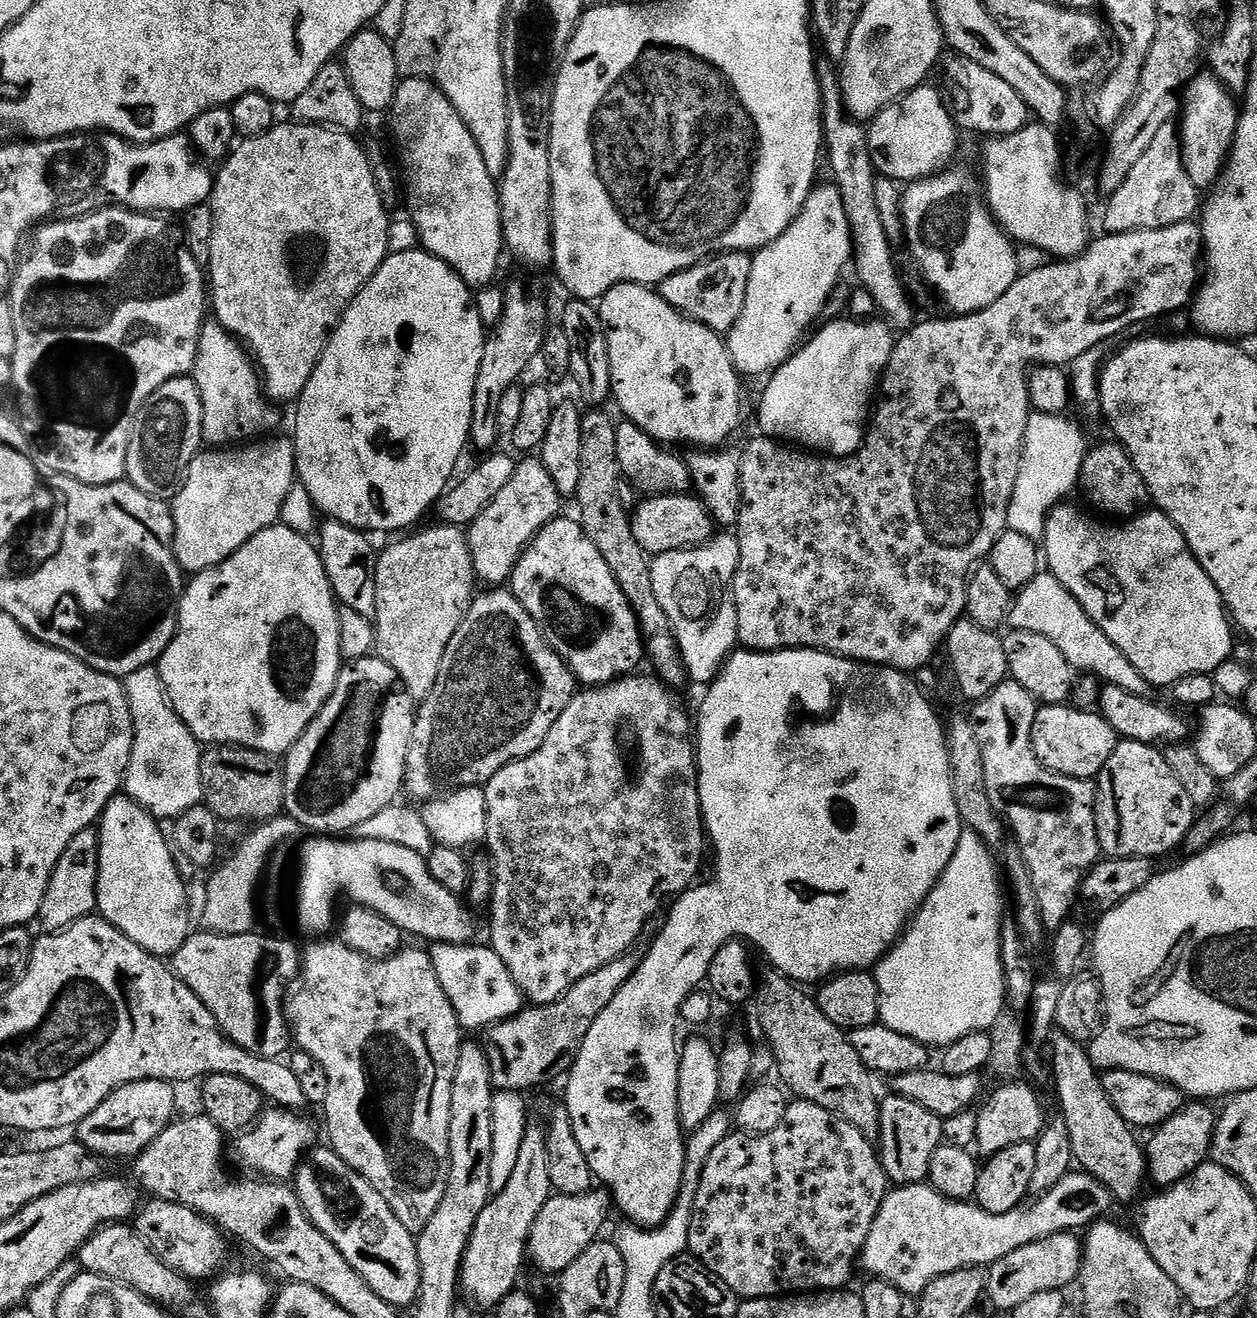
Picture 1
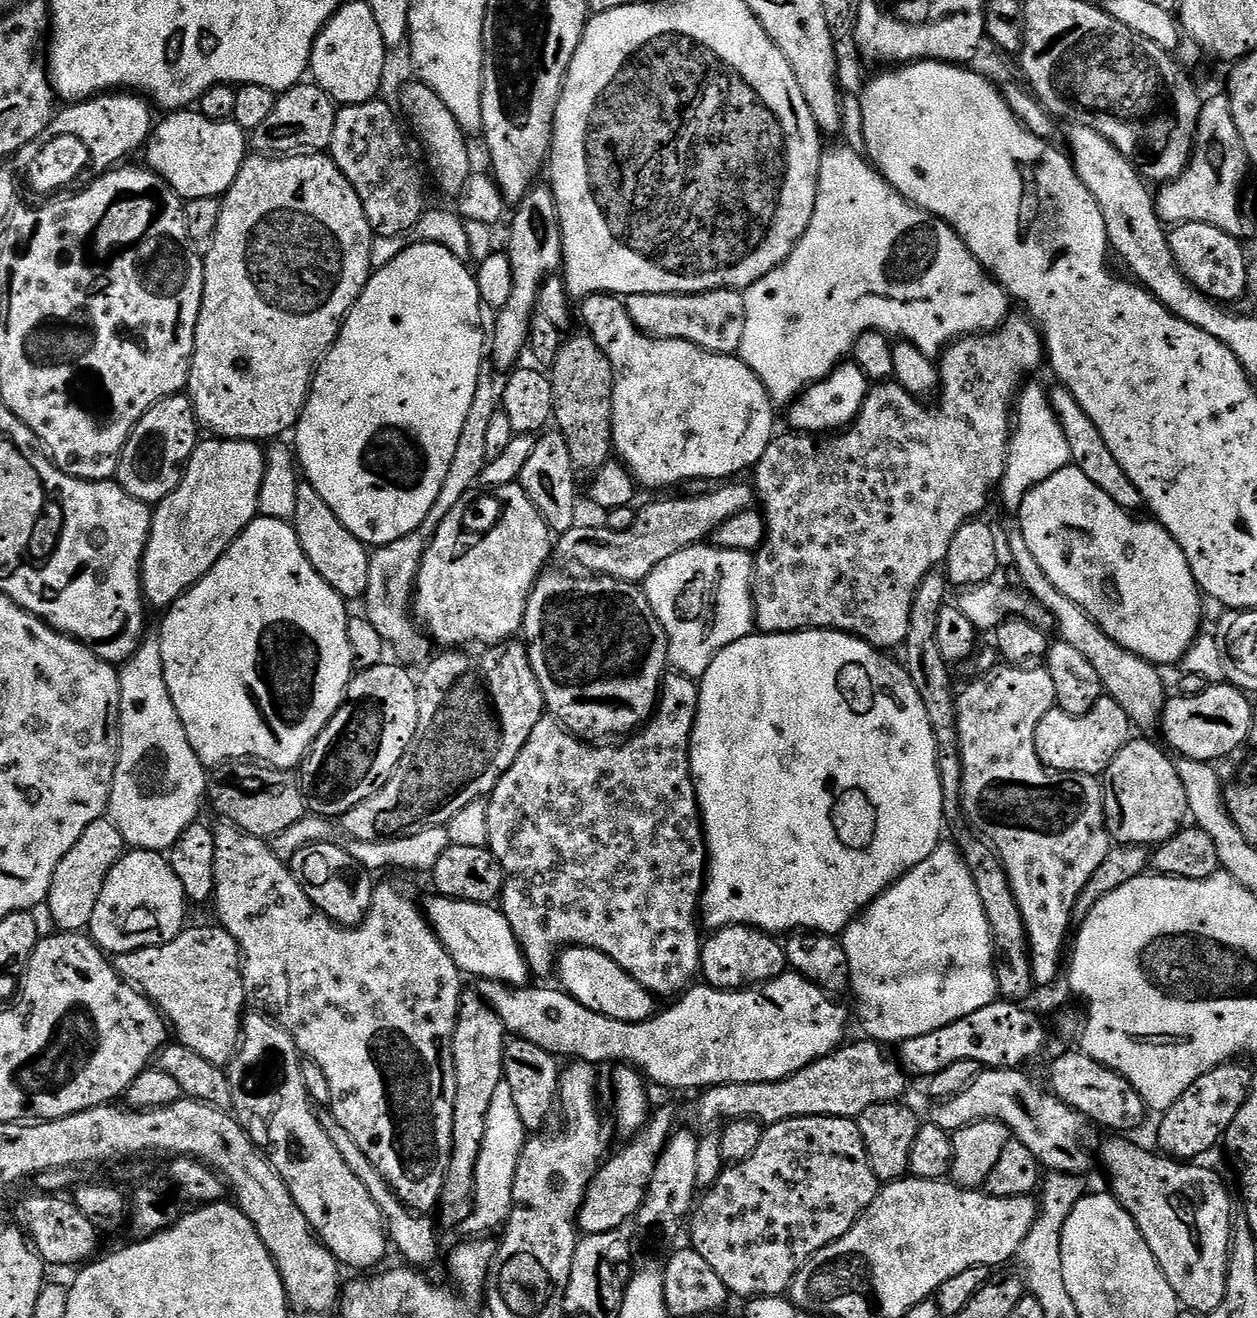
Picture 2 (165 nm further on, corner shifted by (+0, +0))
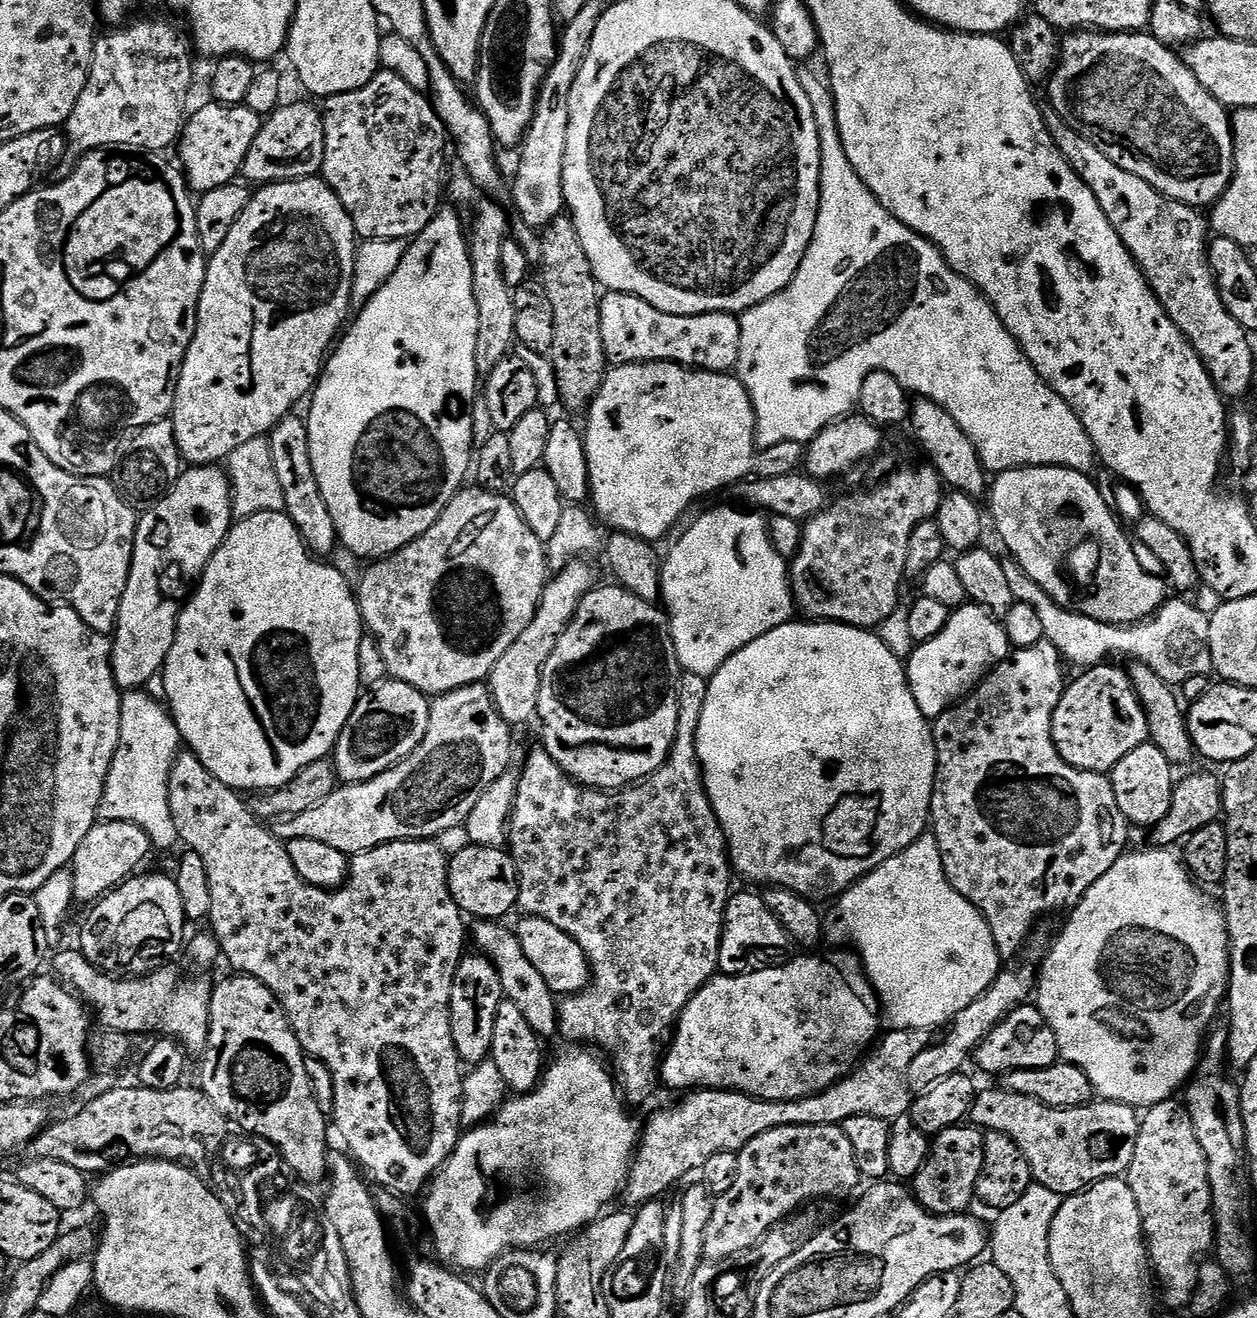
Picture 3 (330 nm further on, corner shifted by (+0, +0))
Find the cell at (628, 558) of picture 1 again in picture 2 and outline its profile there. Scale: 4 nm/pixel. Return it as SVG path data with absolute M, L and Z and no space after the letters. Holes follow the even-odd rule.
M587 334L572 336L563 341L558 358L550 365L550 379L554 390L555 427L570 446L570 458L577 473L595 474L611 461L612 446L612 387L614 374L607 354Z

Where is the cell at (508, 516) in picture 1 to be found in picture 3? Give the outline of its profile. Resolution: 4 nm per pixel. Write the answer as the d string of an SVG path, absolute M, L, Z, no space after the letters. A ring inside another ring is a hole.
M479 486L461 488L456 497L446 506L446 510L442 510L438 522L434 522L434 526L430 526L430 530L426 530L426 534L422 534L417 540L410 542L392 556L369 563L365 568L368 569L365 570L364 577L360 580L360 588L358 584L360 618L364 622L365 629L375 637L377 646L382 650L382 658L386 658L389 677L406 682L432 698L440 696L444 692L453 692L471 684L487 681L498 658L502 658L502 654L506 654L506 650L510 650L510 646L514 646L518 634L522 634L522 630L526 630L526 626L530 626L540 605L540 600L544 597L544 587L547 586L550 579L545 541L540 540L538 534L534 534L534 530L530 530L530 526L526 526L511 495L489 492L488 489Z

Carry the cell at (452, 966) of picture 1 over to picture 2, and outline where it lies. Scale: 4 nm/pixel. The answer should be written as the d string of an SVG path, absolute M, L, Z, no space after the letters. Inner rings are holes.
M791 970L778 979L771 980L769 984L741 988L735 992L707 986L689 987L679 999L669 1003L672 1005L665 1012L657 1011L649 1020L637 1024L627 1024L595 1013L559 987L532 987L486 980L479 985L478 991L504 1023L505 1033L511 1034L515 1039L534 1042L534 1046L542 1046L542 1050L546 1050L551 1056L572 1056L568 1058L593 1066L615 1065L619 1062L635 1068L653 1085L661 1084L664 1088L707 1090L718 1084L778 1082L782 1078L790 1078L790 1074L798 1074L798 1070L810 1066L815 1060L832 1055L845 1043L844 1031L848 1028L848 1012L836 1001L839 999L823 992L817 984L810 982L799 972Z

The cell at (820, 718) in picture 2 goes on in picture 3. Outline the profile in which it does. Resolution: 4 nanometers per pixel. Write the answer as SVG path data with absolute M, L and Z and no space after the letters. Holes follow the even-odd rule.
M789 622L770 630L770 634L762 634L762 638L754 638L738 654L734 654L714 673L708 681L706 690L706 706L702 706L702 722L698 722L698 738L696 739L696 749L698 750L698 762L700 769L704 771L704 789L714 806L714 814L724 831L724 837L728 843L728 859L732 862L732 867L737 873L740 872L748 880L753 880L756 884L763 886L775 886L778 888L788 888L800 896L816 898L821 892L824 896L839 897L841 892L848 891L853 884L857 884L863 876L869 876L874 869L882 866L894 854L906 850L914 841L925 835L930 824L932 814L932 791L936 789L936 743L932 737L932 724L924 717L922 710L918 710L918 702L914 702L914 694L908 685L908 674L905 665L895 656L886 645L880 641L879 635L875 631L862 628L851 628L848 624L833 624L831 622L804 622L808 624L796 624Z

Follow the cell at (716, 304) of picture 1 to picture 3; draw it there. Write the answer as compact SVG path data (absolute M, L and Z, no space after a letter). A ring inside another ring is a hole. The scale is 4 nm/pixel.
M605 291L600 297L600 313L604 353L612 366L661 360L701 372L731 373L740 357L742 330L739 319L731 312L707 312L697 316L666 314L637 296Z

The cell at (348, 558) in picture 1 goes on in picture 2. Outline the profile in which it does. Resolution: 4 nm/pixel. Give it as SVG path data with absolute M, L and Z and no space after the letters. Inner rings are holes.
M302 482L298 488L298 507L294 510L294 518L290 521L298 534L298 542L314 570L327 584L332 587L345 601L359 601L366 594L366 586L370 578L369 549L342 522L338 522L338 514L326 506L322 494L314 490L306 482Z

